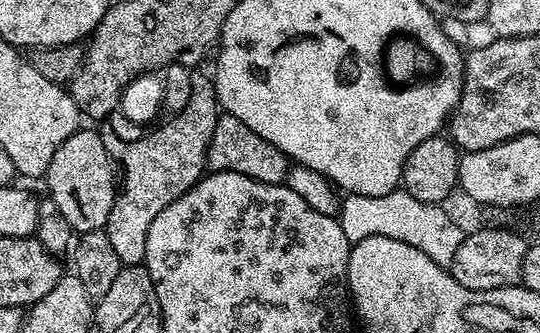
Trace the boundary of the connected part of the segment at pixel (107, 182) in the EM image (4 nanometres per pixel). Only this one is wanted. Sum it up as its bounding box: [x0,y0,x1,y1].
[44,128,116,235]

